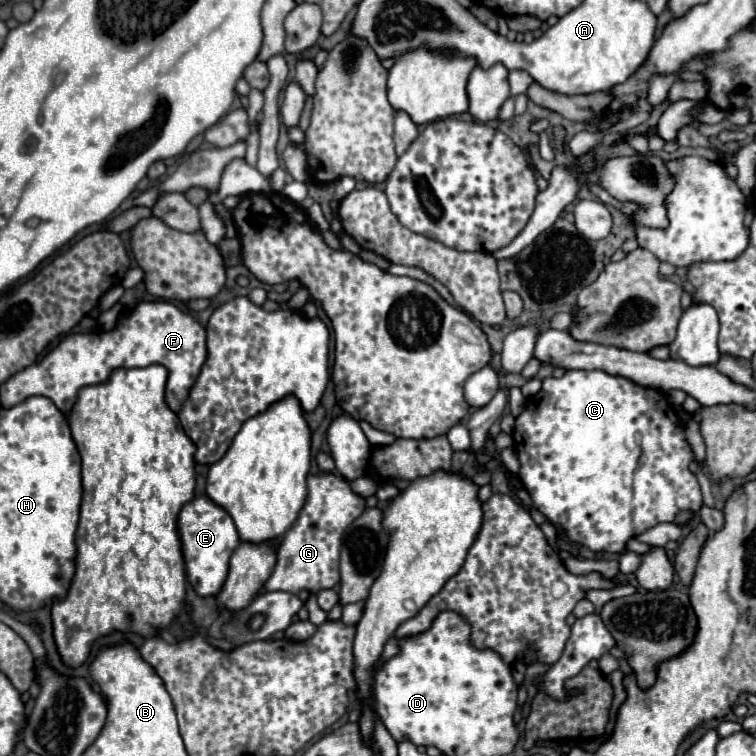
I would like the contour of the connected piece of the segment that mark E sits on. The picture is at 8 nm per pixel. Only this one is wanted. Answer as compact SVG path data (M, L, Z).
M206 496L194 498L178 514L178 536L182 542L188 582L200 596L216 596L226 580L230 556L240 546L240 538L230 514Z

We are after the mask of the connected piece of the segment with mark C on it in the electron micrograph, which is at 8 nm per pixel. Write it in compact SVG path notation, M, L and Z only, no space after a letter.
M594 370L594 372L566 372L560 378L546 378L542 382L544 388L540 388L540 392L534 396L536 402L530 400L530 416L528 418L516 418L516 426L514 426L514 446L516 448L524 448L524 450L516 450L518 460L520 460L520 480L524 482L534 506L546 516L546 520L550 520L552 524L562 528L562 540L568 544L580 544L596 554L606 552L606 554L626 554L628 552L628 540L644 534L646 530L654 528L660 522L674 522L676 516L680 512L692 512L692 516L698 514L700 506L702 506L702 492L700 492L700 484L696 480L696 476L688 470L690 462L694 460L694 452L686 440L684 434L684 424L680 424L680 416L674 410L674 406L668 402L668 398L662 396L660 390L654 388L642 388L626 378L618 378L618 376L610 376L606 372Z

